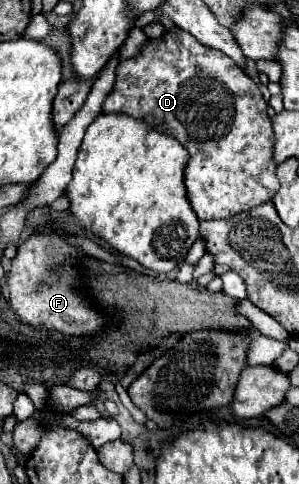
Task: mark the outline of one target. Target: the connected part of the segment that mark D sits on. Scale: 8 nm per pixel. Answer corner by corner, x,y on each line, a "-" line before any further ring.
171,28
171,30
165,30
165,34
161,38
149,38
147,42
143,42
143,46
139,48
139,52
127,60
121,60
119,68
117,68
117,82
115,82
115,88
113,92
109,94
109,98
105,100
105,106
103,106
105,112
125,112
133,118
139,118
139,120
145,120
151,128
157,128
161,132
169,132
173,138
177,138
187,150
189,150
189,164
187,164
187,170
185,170
185,186
187,186
187,196
189,196
189,202
195,210
195,214
199,216
199,220
213,220
213,218
231,218
233,214
239,214
239,212
245,212
245,210
251,210
255,206
261,206
265,202
269,202
273,198
273,194
277,194
277,176
275,176
275,166
273,166
273,160
269,158
269,146
273,146
273,130
269,128
269,116
267,116
267,104
261,96
261,90
257,88
257,84
243,72
243,70
237,70
237,66
233,66
231,58
225,58
225,54
221,54
219,50
209,50
205,46
199,46
199,42
185,30
181,28

